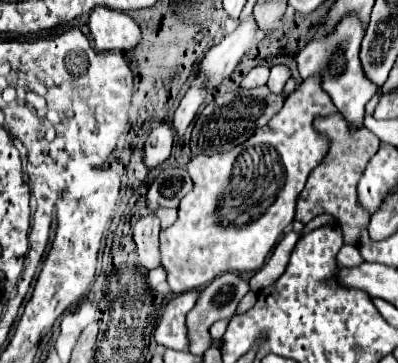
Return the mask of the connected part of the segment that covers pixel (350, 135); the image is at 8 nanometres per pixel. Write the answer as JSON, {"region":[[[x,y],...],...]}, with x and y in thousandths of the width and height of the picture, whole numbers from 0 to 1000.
{"region":[[[852,314],[791,331],[791,353],[796,364],[817,369],[832,386],[832,408],[827,408],[827,430],[817,430],[812,446],[781,474],[761,529],[751,534],[741,606],[771,617],[802,590],[832,590],[857,612],[867,672],[897,672],[902,634],[922,628],[927,617],[927,590],[907,579],[897,562],[897,501],[902,501],[902,485],[912,479],[912,463],[932,441],[932,430],[952,413],[957,386],[922,353],[902,353],[882,364],[872,353],[872,336]]]}

